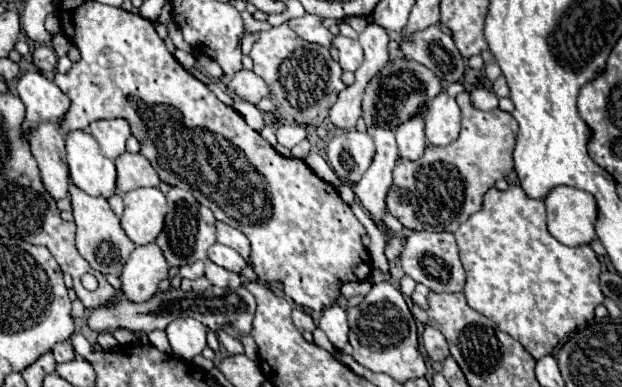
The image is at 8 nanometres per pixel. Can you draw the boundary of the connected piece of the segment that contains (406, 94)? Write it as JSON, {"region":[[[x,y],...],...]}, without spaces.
{"region":[[[405,56],[391,58],[379,74],[371,78],[371,82],[365,88],[361,110],[363,110],[363,120],[367,124],[367,134],[375,142],[375,156],[367,172],[361,176],[361,180],[353,186],[353,192],[361,200],[361,204],[371,212],[375,224],[381,228],[381,232],[387,232],[381,216],[385,212],[385,192],[389,190],[391,184],[391,174],[395,168],[395,162],[399,158],[397,144],[395,144],[395,130],[399,124],[403,124],[409,118],[423,116],[429,108],[429,102],[443,90],[441,80],[423,64],[417,64],[415,60],[409,60]]]}

